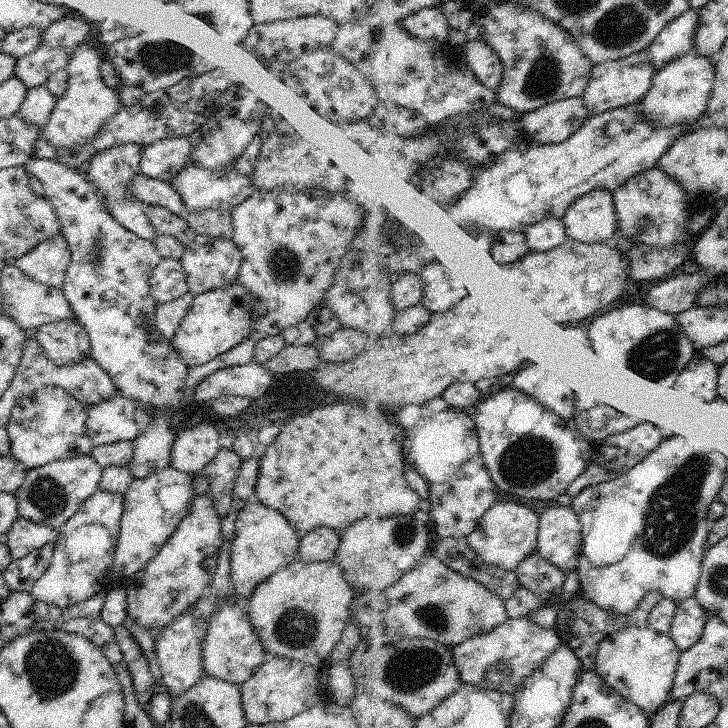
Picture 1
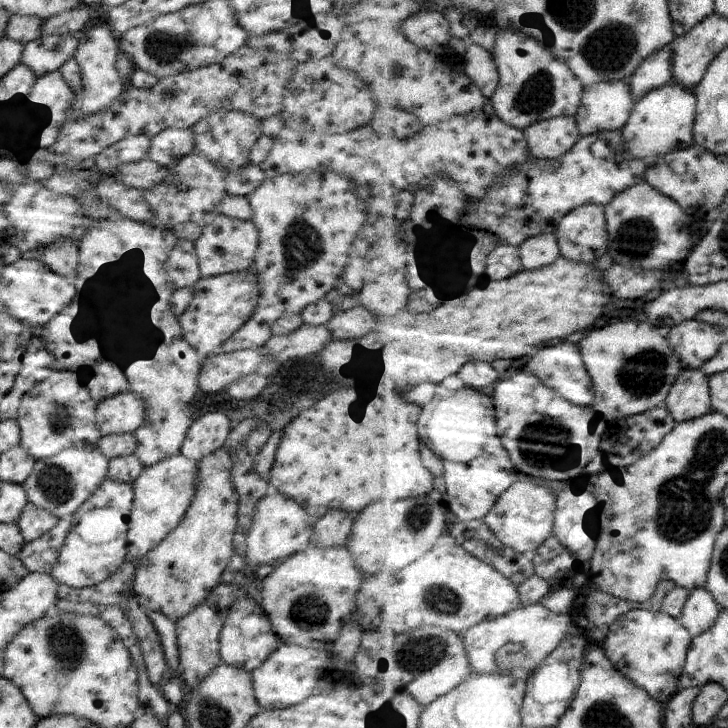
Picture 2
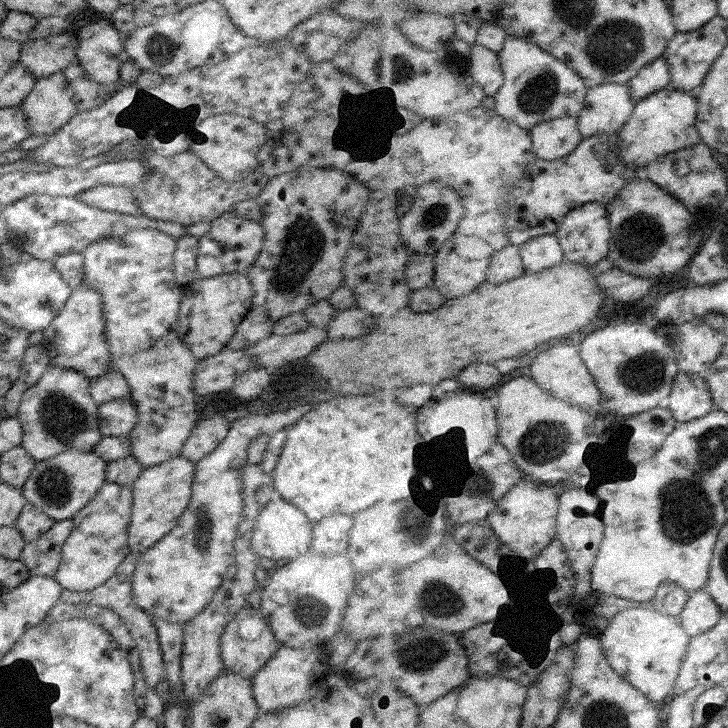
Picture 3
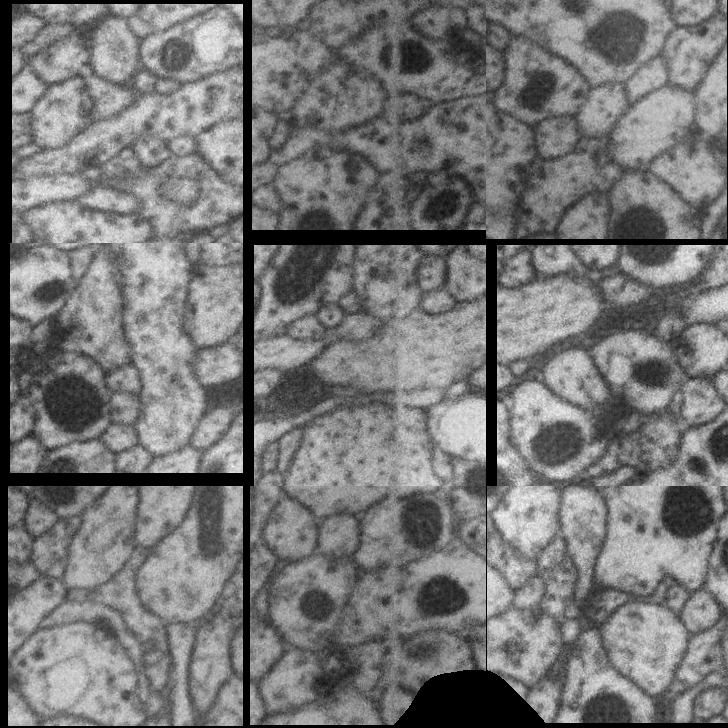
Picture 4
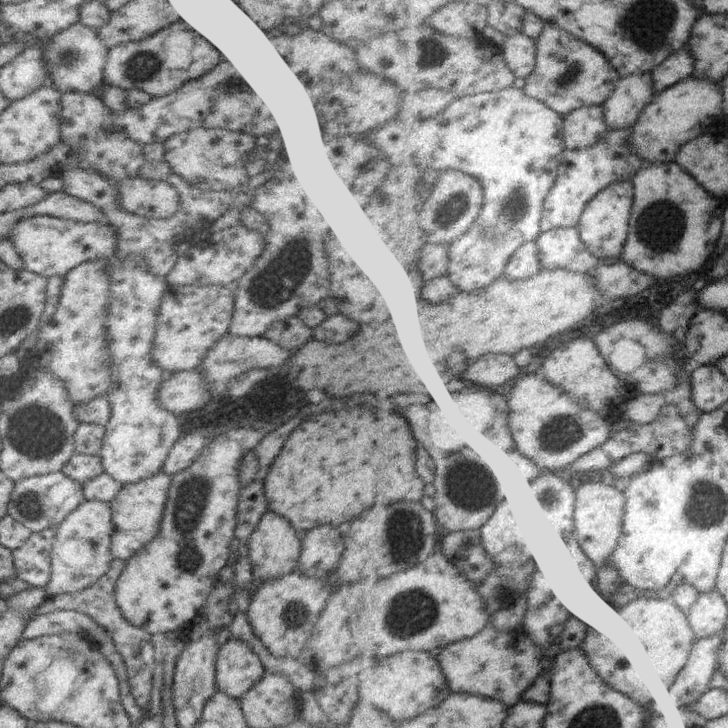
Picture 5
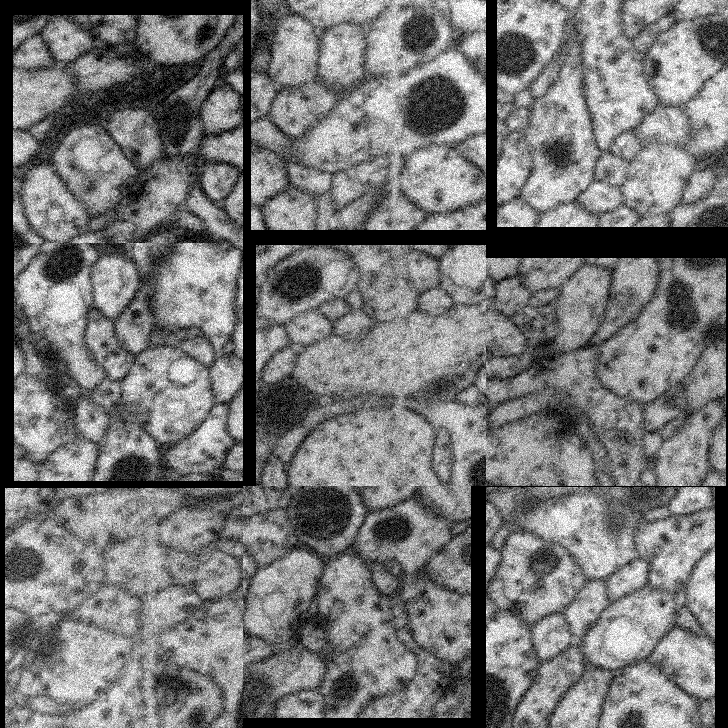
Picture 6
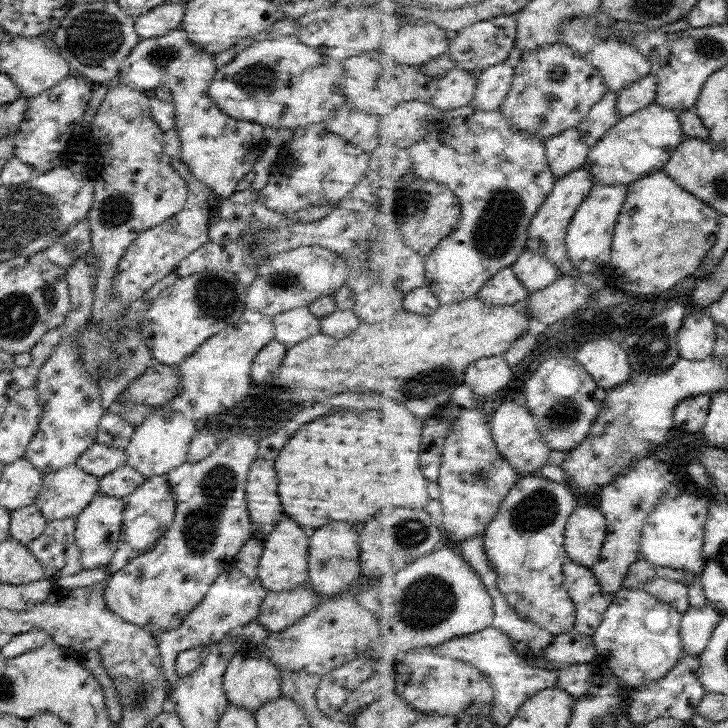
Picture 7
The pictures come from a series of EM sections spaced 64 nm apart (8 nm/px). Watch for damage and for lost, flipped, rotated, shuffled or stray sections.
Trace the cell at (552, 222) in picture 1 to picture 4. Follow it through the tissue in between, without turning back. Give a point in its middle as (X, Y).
(554, 258)

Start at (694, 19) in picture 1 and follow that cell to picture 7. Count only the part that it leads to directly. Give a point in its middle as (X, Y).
(643, 94)

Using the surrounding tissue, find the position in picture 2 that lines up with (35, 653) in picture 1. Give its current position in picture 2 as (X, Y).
(52, 629)

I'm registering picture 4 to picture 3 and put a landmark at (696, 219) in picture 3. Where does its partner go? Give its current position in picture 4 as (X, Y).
(694, 215)

